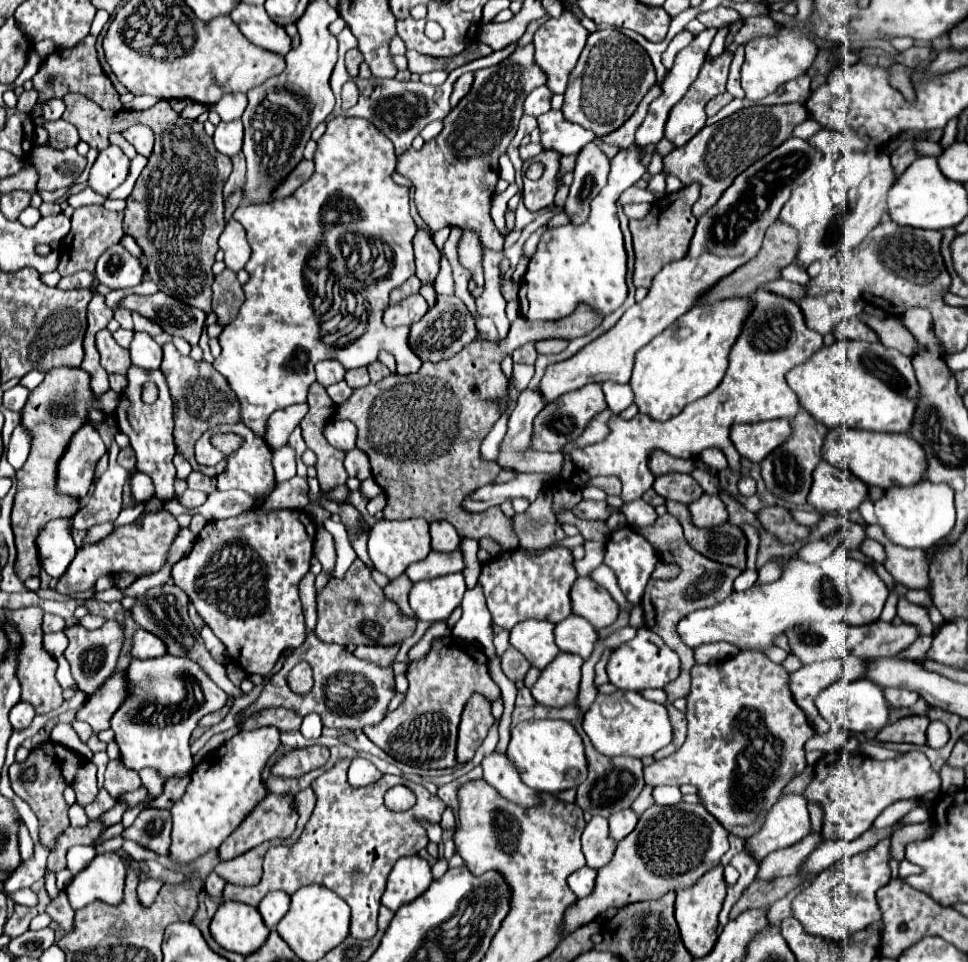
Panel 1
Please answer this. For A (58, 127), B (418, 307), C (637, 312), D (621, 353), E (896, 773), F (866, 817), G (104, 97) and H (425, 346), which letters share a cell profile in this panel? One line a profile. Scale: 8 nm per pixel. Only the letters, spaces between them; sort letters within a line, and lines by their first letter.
A
B
C D
E F
G
H

